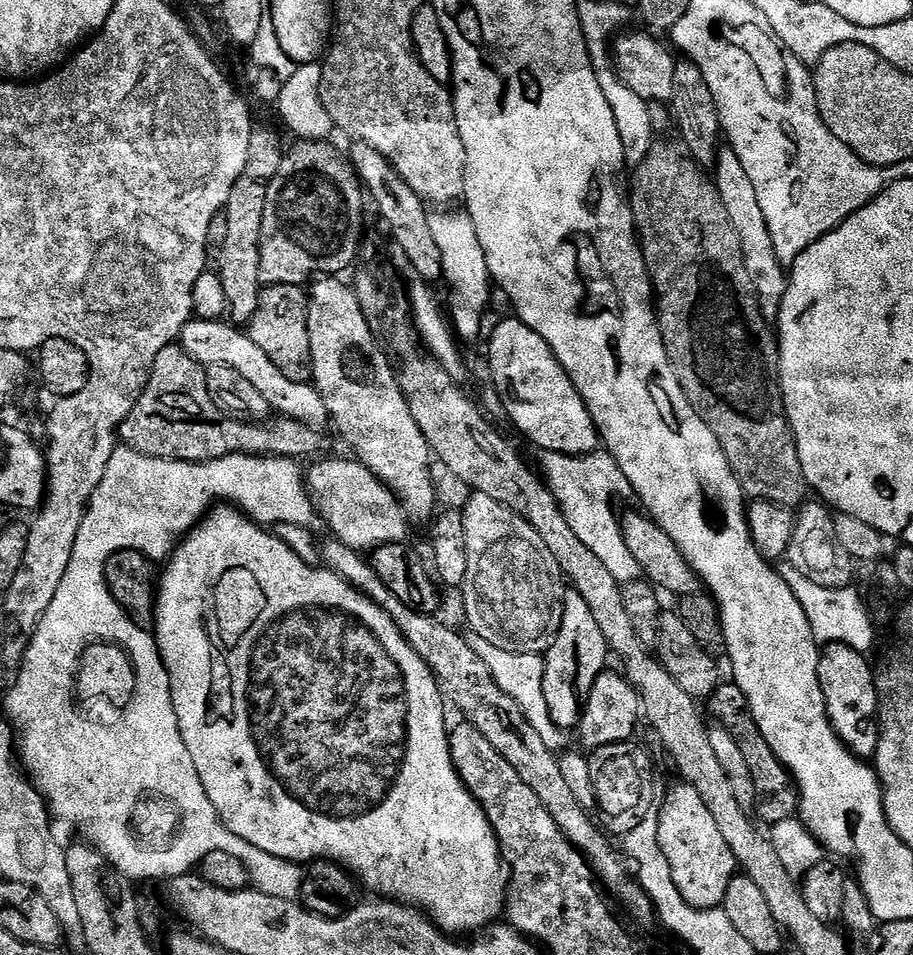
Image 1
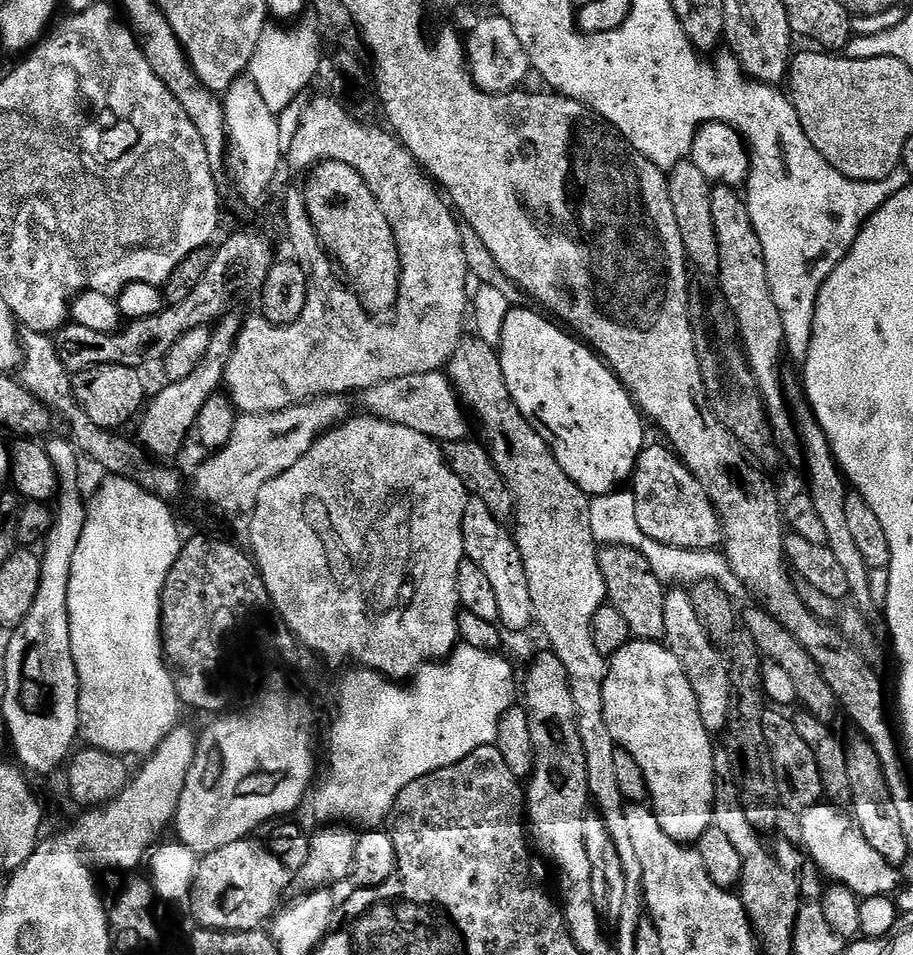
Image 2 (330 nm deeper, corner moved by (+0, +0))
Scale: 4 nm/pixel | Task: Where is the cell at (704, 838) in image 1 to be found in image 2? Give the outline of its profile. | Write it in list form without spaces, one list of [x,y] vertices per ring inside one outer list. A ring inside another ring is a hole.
[[[635,638],[629,640],[622,650],[615,652],[608,660],[602,702],[606,710],[606,726],[610,726],[610,734],[617,748],[626,750],[626,754],[630,754],[630,758],[642,766],[642,774],[646,774],[648,800],[658,818],[658,826],[680,844],[695,845],[714,824],[718,765],[716,752],[712,748],[713,737],[702,724],[698,700],[681,662],[664,642]]]

